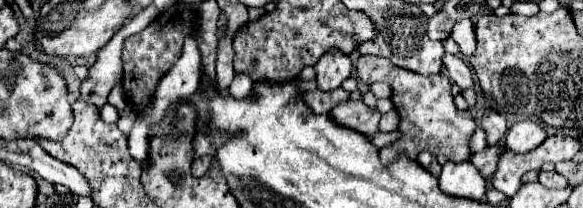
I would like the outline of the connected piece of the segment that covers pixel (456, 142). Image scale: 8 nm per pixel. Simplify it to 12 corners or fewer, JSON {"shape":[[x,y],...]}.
{"shape":[[360,56],[366,84],[394,90],[402,138],[380,150],[470,160],[476,122],[454,106],[444,74],[420,76]]}

